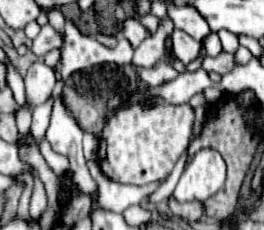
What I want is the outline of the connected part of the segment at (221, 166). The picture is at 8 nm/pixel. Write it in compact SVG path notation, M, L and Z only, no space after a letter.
M205 147L187 163L173 197L183 201L205 201L225 183L225 161L219 151Z

